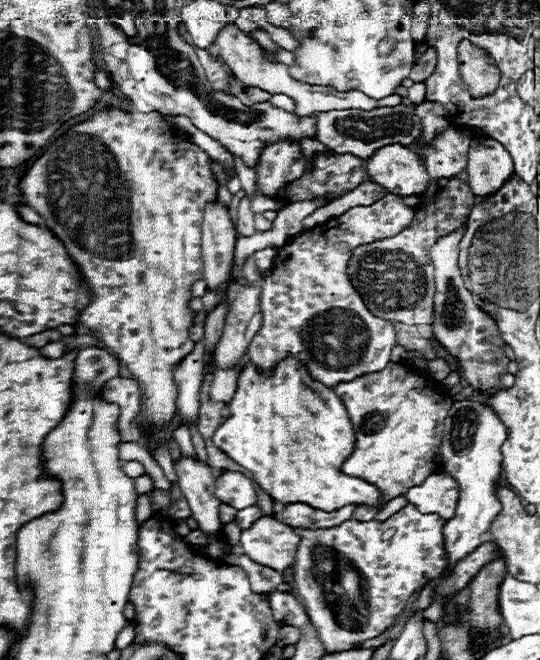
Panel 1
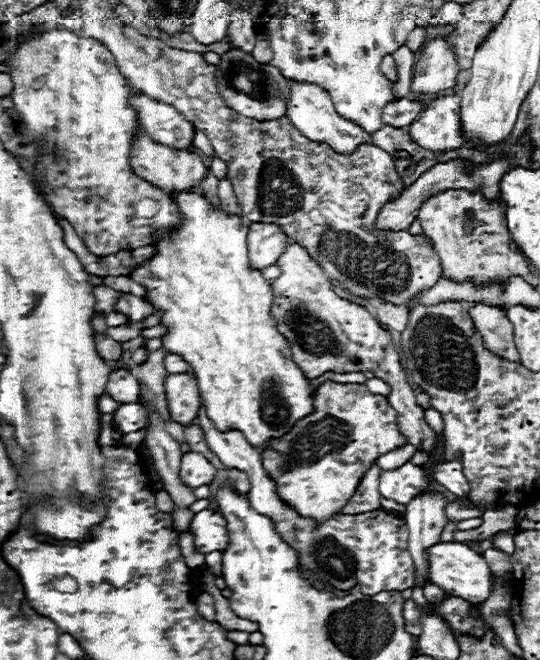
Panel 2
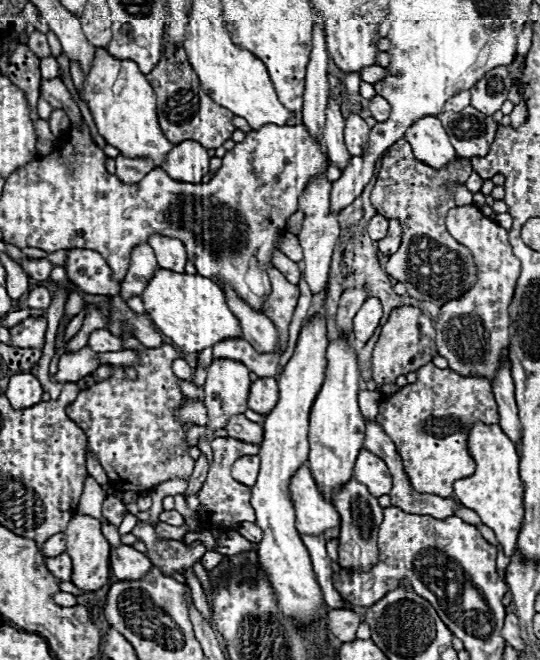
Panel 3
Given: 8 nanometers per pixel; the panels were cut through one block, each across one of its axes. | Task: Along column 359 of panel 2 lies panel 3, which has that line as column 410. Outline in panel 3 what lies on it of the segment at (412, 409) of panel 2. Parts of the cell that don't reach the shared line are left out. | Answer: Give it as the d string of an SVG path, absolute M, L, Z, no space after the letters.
M400 306L394 308L382 326L380 338L374 348L374 358L372 358L372 372L378 388L382 384L394 384L400 374L416 372L424 364L432 362L436 356L436 344L434 344L434 326L432 320L422 314L416 306Z

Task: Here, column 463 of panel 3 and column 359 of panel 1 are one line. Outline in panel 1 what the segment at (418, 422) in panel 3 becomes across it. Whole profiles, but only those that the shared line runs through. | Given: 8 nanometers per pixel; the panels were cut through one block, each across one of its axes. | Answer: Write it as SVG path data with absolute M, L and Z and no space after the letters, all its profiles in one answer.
M388 362L378 372L334 386L334 394L344 402L356 434L356 446L340 470L376 486L382 492L382 502L422 484L426 476L442 466L436 450L444 416L454 402L454 398L436 388L440 388L438 382L428 376L416 376L400 362Z

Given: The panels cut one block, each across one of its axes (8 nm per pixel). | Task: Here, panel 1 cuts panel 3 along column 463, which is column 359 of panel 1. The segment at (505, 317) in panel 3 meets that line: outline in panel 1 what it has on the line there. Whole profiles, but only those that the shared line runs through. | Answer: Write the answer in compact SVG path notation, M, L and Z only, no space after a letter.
M386 194L382 200L370 206L350 208L348 212L344 212L342 216L334 220L302 232L290 244L280 248L278 256L274 258L272 272L262 280L260 306L262 306L264 320L262 320L262 328L252 338L252 344L246 356L252 358L252 362L262 370L272 370L278 360L284 360L286 356L294 356L308 368L314 380L322 382L328 388L334 388L338 382L352 380L362 374L382 370L390 362L390 352L396 346L394 326L392 322L374 316L366 308L364 300L360 298L356 288L352 288L350 284L346 266L352 254L352 248L384 236L394 236L396 232L400 232L412 222L412 216L414 216L414 210L404 204L404 196Z

